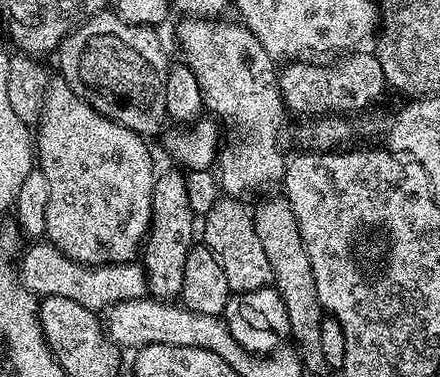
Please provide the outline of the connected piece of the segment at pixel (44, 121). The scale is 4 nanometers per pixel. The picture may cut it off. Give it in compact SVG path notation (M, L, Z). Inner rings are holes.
M60 75L46 86L41 120L35 126L35 161L51 186L45 237L48 244L81 265L123 265L142 252L153 221L155 168L148 143L137 133L136 128L107 119L83 98L76 97Z

